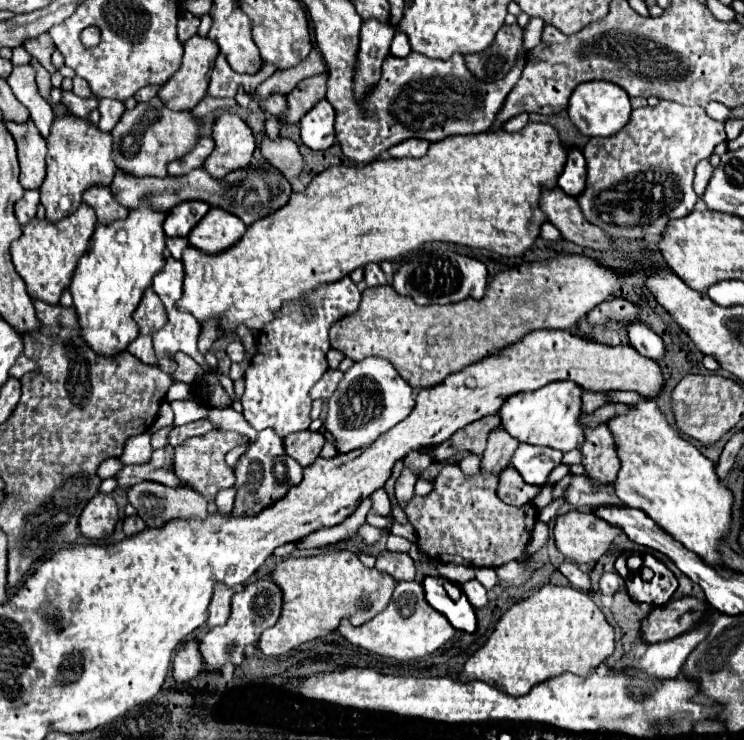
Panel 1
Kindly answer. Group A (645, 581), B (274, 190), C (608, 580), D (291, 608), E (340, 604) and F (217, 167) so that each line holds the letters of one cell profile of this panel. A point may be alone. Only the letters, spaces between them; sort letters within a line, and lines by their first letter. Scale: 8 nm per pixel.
A
B
C
D E
F

